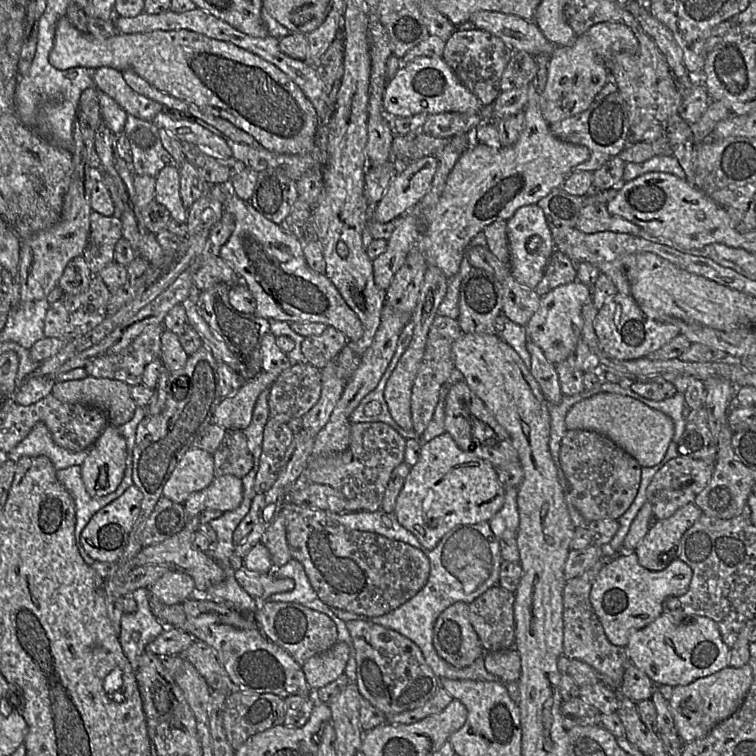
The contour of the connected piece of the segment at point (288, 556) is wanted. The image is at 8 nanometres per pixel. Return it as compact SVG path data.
M282 509L263 534L261 542L269 550L274 567L281 567L293 558L288 545L286 523Z

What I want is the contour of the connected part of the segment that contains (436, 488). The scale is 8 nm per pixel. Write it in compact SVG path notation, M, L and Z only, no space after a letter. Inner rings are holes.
M447 432L423 443L417 463L410 472L397 497L394 515L398 522L411 532L428 550L433 550L443 536L462 524L489 522L502 508L505 489L499 482L496 468L488 461L460 449Z

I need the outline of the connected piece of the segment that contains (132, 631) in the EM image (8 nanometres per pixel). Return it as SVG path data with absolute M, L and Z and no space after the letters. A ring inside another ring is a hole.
M139 588L132 592L131 597L137 602L137 610L123 614L118 638L136 673L140 656L165 631L166 626L152 612L149 589Z

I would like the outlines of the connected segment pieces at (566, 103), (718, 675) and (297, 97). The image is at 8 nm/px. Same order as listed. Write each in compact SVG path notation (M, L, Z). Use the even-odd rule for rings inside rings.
M603 22L592 26L575 43L567 47L556 47L548 57L547 80L540 94L539 106L542 117L548 124L575 116L587 110L597 93L611 78L604 56L625 52L635 54L638 41L633 32L619 23Z
M747 663L742 667L726 667L720 671L684 686L660 685L661 693L668 700L670 712L673 717L674 727L684 743L688 743L705 737L717 724L734 714L744 701L751 683L752 668Z
M67 16L62 17L56 27L54 47L50 53L50 63L53 67L58 70L67 70L74 67L84 67L91 71L94 71L100 67L111 67L119 71L125 69L133 70L137 75L145 79L151 85L153 85L158 90L173 96L175 99L181 100L188 104L191 104L201 111L204 111L208 114L220 117L232 123L235 127L243 130L250 136L252 136L262 147L265 149L280 153L280 154L306 154L313 151L315 145L315 135L319 126L319 116L318 113L310 102L310 100L305 96L302 90L281 70L279 70L273 64L265 61L261 57L250 53L246 50L238 48L235 45L230 43L217 41L211 38L208 38L204 35L197 34L194 32L179 30L179 31L154 31L143 34L115 34L113 37L107 39L98 39L91 36L89 33L82 33L77 30L68 20Z

